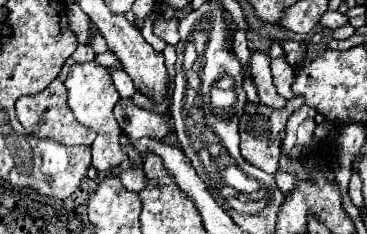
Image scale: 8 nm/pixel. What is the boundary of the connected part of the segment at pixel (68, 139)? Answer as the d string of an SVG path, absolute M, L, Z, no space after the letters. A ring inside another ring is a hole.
M56 79L48 85L48 89L36 93L36 95L26 95L20 97L16 101L16 113L18 113L18 121L24 125L26 133L36 135L36 137L46 137L46 139L54 139L62 145L90 145L94 141L94 131L86 129L84 125L80 125L72 111L68 109L68 89L64 89L64 81Z

